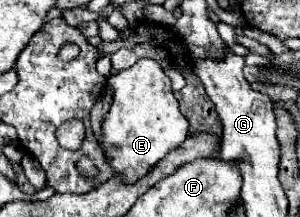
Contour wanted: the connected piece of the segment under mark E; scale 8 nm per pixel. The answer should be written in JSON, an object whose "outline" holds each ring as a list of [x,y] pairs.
{"outline":[[[147,57],[139,59],[133,67],[117,71],[115,75],[111,75],[107,79],[107,83],[113,91],[113,105],[103,119],[103,137],[101,137],[103,151],[105,151],[105,157],[111,159],[109,163],[115,169],[115,173],[123,175],[125,181],[137,181],[157,161],[161,161],[169,151],[173,151],[175,147],[179,147],[187,139],[189,123],[179,111],[179,103],[177,103],[175,93],[171,89],[171,79],[165,75],[163,67],[153,59],[147,59]]]}

